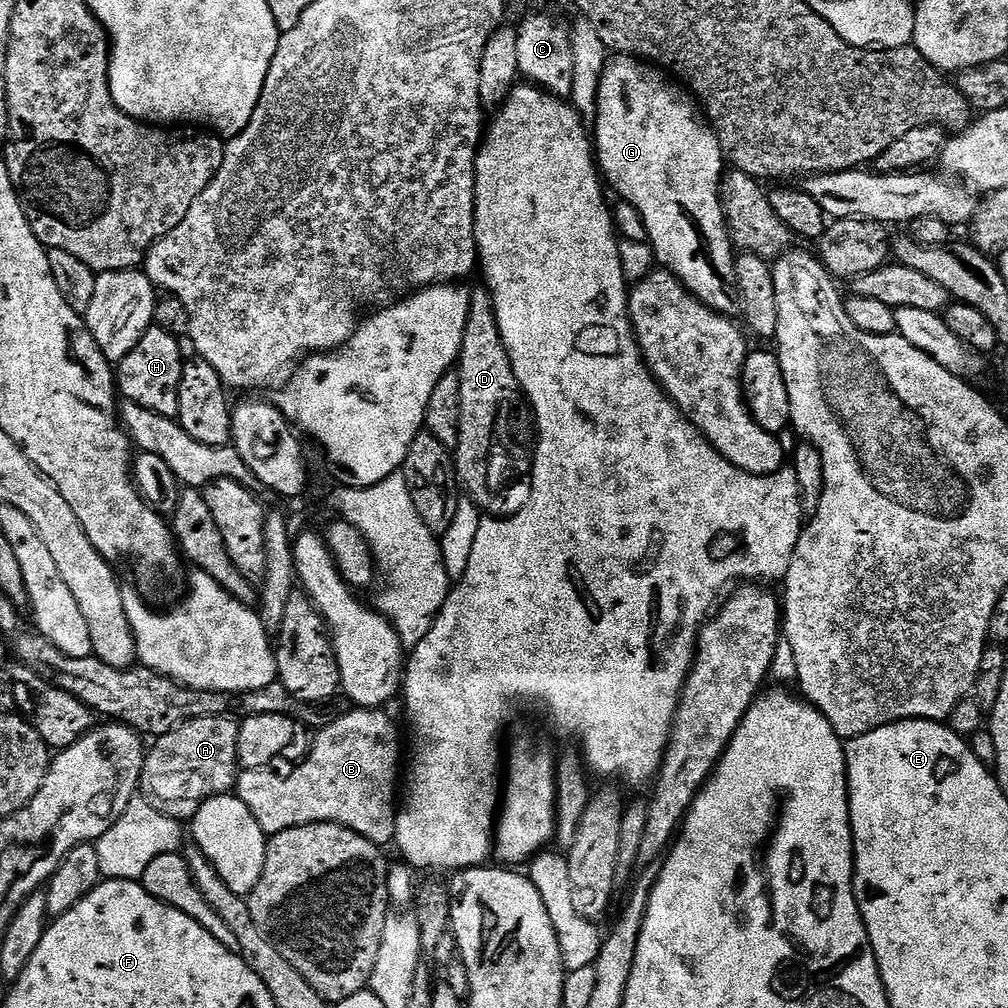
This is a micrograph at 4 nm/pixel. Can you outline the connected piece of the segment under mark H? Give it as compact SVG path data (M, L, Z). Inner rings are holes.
M151 327L142 334L138 346L118 362L116 383L118 392L127 403L146 406L163 416L173 418L180 415L180 383L186 361L179 353L179 342L172 333Z

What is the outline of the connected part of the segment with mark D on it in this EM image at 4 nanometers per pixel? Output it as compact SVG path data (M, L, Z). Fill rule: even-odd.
M484 286L472 292L470 318L466 322L458 371L462 382L462 418L458 426L458 446L454 450L456 478L463 491L477 505L485 506L484 504L490 503L507 484L514 483L519 476L527 477L531 473L538 433L534 427L533 413L526 403L520 383L516 380L510 354L502 340L492 293Z

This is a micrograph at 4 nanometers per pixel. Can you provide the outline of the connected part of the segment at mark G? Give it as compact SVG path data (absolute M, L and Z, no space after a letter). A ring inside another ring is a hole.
M623 54L611 57L605 64L603 78L599 84L599 109L594 121L594 148L598 157L598 166L611 186L621 195L620 198L635 206L642 214L648 231L648 243L656 254L656 259L667 271L672 272L680 279L692 295L699 298L703 304L710 306L716 312L732 314L738 308L738 287L736 284L736 256L732 233L728 231L728 217L724 215L724 202L722 199L722 185L726 174L726 157L717 138L716 132L707 121L696 98L685 87L676 83L663 69L656 67L649 61L639 57Z

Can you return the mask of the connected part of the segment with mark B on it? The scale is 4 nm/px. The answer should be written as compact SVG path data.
M356 708L355 710L351 710L352 712L348 712L345 714L345 716L340 716L337 718L336 721L333 722L333 724L328 724L325 726L324 729L321 730L320 733L315 733L314 739L311 741L310 747L308 749L308 755L304 757L303 760L299 761L295 765L296 768L293 770L292 773L289 774L289 776L279 776L278 773L272 772L276 770L269 770L268 768L245 768L243 771L239 773L236 777L236 786L234 789L235 795L240 796L242 798L242 802L246 802L246 806L250 806L250 814L254 814L254 818L258 822L258 826L262 826L262 830L265 834L267 834L269 837L274 837L282 830L290 830L294 826L306 826L307 824L341 824L342 826L346 826L350 830L354 830L358 834L362 834L362 838L366 838L370 842L374 842L375 844L379 844L381 846L388 846L393 843L396 839L396 813L398 811L398 788L396 792L396 779L401 779L402 776L402 752L400 756L400 732L398 729L396 729L396 724L394 721L391 720L390 717L387 716L386 713L384 713L384 710L381 710L380 708Z

